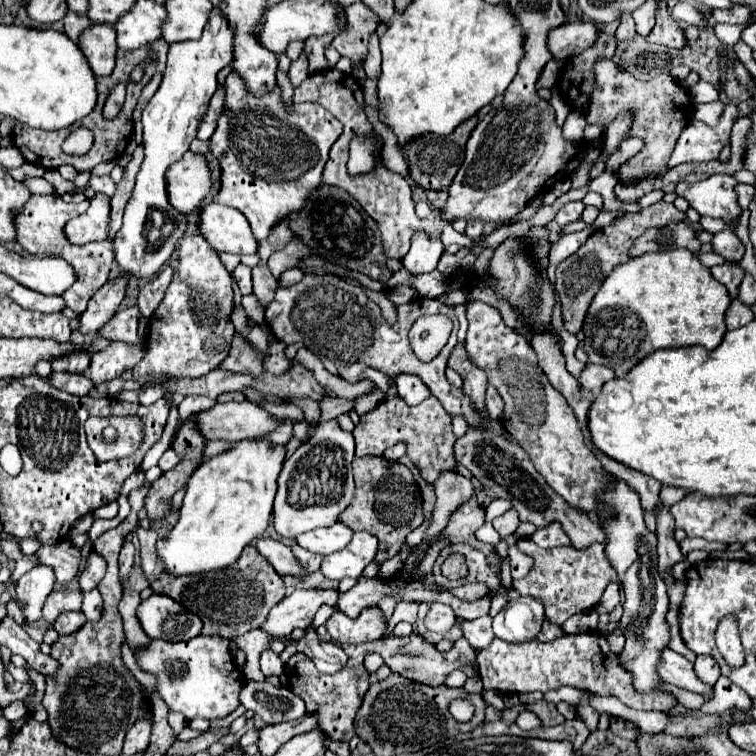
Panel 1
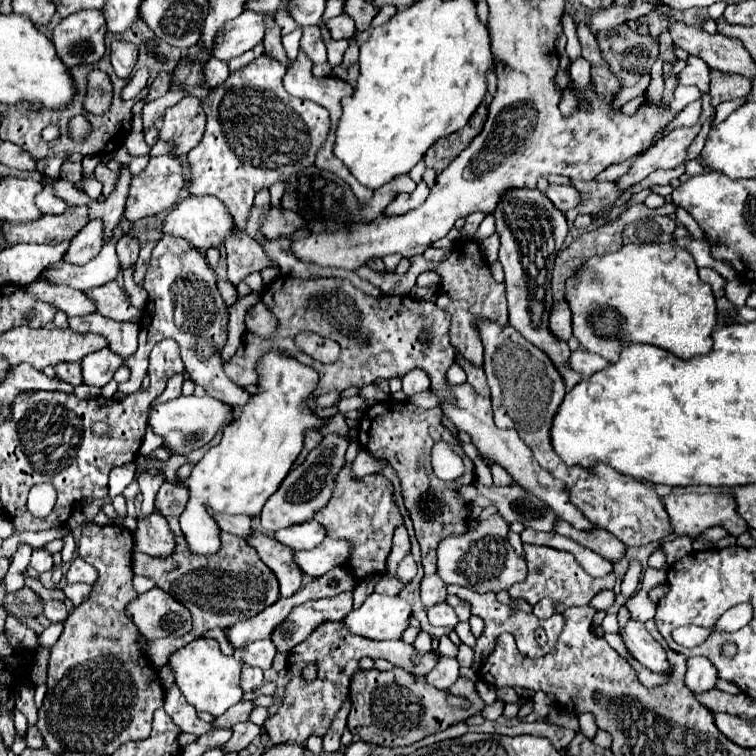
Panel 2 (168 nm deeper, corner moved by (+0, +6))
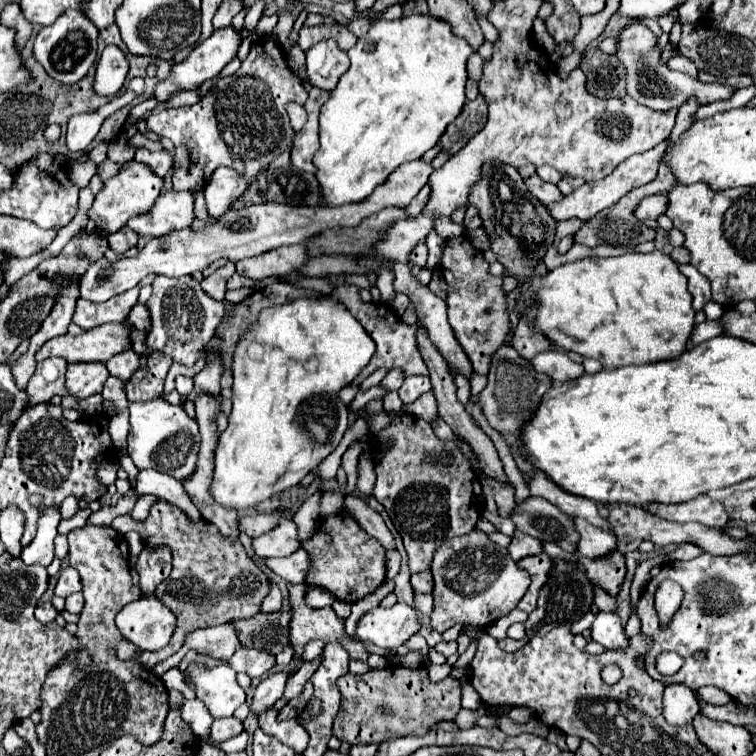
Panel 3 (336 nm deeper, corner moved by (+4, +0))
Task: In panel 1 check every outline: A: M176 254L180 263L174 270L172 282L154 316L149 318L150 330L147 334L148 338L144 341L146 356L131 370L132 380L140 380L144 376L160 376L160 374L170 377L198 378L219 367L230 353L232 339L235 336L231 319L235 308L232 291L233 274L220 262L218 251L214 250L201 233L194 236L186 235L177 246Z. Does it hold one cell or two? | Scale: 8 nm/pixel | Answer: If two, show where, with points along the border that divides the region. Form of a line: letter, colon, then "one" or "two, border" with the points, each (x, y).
A: one

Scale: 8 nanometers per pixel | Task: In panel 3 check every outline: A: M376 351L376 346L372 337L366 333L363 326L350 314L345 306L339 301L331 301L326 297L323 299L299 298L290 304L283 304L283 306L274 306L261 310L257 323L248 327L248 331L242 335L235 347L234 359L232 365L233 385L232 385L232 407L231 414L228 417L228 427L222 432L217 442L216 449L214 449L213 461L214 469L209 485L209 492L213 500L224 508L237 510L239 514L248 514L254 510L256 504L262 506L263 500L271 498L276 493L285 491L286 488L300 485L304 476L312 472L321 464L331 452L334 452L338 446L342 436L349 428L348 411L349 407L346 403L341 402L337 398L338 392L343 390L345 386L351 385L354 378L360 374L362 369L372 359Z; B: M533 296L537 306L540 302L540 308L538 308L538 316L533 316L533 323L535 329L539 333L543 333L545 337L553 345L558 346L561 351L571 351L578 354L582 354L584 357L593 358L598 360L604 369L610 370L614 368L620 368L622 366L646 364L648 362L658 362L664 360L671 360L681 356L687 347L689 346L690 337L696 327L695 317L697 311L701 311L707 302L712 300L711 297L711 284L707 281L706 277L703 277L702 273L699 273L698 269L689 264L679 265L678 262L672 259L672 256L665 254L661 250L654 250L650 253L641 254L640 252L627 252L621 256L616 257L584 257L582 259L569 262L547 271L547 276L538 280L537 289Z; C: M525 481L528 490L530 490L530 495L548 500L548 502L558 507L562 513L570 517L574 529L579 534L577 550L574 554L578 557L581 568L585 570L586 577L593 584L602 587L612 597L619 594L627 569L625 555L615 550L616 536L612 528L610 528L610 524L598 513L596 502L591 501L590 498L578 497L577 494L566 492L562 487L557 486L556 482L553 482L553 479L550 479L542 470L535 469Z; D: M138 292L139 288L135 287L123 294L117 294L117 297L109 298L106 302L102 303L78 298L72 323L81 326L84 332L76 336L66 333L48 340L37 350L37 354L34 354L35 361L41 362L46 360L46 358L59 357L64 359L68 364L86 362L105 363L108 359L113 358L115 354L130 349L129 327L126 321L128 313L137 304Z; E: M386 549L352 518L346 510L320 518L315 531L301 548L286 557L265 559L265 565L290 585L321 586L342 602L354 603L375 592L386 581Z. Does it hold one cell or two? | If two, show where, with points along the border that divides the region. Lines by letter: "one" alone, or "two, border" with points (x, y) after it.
A: one
B: two, border (679, 265), (678, 269), (685, 276), (686, 289), (692, 299), (691, 306), (696, 311)
C: two, border (577, 548), (581, 554), (590, 558), (598, 557), (614, 549)
D: two, border (125, 322), (107, 322), (84, 331)
E: two, border (301, 548), (310, 556), (312, 562), (307, 571), (305, 583)

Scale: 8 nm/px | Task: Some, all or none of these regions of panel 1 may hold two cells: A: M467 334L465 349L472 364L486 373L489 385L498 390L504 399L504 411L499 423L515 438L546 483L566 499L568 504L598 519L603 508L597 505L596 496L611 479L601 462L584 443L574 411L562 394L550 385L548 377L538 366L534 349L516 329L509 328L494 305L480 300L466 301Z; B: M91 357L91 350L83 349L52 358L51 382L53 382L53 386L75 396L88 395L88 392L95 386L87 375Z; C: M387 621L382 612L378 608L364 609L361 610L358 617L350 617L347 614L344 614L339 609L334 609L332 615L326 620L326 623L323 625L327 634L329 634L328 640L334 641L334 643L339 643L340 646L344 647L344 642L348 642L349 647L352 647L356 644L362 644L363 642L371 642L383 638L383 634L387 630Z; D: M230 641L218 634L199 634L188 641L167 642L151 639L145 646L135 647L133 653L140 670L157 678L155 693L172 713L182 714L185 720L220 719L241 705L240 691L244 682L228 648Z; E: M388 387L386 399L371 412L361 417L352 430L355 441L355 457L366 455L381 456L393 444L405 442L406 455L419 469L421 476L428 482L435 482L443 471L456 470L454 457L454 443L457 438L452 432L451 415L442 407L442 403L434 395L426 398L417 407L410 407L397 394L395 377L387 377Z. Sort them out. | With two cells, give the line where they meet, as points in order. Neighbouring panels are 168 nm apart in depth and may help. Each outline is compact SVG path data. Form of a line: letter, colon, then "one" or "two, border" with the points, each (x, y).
A: one
B: two, border (52, 372), (70, 371), (86, 373)
C: one
D: one
E: one

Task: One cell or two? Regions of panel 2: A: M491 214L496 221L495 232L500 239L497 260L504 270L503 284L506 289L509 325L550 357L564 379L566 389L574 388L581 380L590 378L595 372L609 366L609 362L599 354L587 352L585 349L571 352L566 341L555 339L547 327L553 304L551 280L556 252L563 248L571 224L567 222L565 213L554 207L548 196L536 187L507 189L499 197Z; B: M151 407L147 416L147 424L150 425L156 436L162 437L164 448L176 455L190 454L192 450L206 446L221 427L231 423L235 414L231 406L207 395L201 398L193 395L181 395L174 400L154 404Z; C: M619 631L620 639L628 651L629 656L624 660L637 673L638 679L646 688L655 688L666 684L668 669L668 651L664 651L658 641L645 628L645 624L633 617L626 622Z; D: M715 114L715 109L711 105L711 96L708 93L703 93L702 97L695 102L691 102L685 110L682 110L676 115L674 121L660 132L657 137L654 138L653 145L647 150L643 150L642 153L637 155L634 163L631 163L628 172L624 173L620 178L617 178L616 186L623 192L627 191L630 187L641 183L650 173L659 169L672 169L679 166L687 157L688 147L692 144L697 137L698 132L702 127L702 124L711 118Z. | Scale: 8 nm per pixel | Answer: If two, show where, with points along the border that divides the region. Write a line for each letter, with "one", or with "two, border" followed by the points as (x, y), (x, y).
A: two, border (571, 352), (566, 364), (582, 379)
B: one
C: two, border (630, 658), (635, 658), (655, 672), (658, 671), (666, 675)
D: two, border (699, 98), (700, 113), (695, 123), (689, 126), (675, 126), (653, 143)

